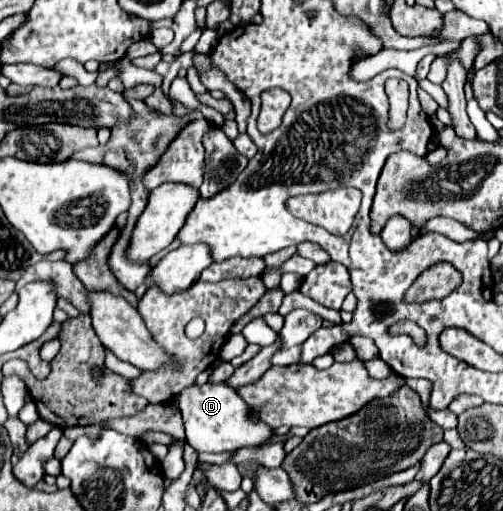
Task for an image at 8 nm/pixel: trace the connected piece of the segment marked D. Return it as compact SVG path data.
M225 382L189 386L177 394L181 406L187 442L197 452L233 452L243 446L261 446L275 436L275 430L261 420L253 418L251 408L237 396L237 392Z

